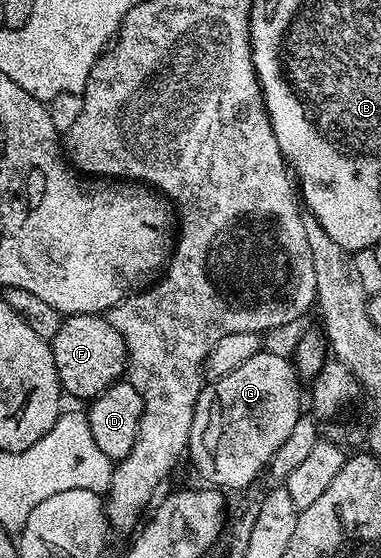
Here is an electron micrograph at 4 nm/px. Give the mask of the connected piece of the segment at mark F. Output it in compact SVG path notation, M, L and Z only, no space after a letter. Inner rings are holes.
M70 314L61 321L58 332L50 339L54 368L58 372L61 391L72 398L91 400L106 388L121 381L126 374L128 349L122 336L99 314Z

